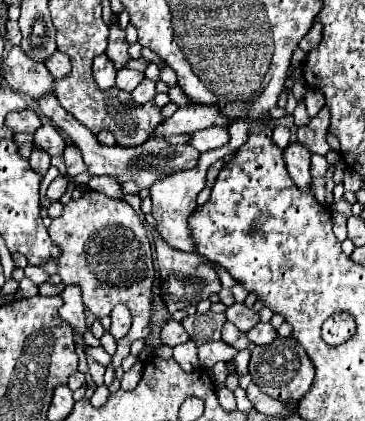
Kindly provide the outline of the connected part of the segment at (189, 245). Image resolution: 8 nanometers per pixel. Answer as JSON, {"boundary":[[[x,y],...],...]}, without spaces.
{"boundary":[[[239,119],[239,121],[233,121],[228,127],[228,132],[230,135],[227,145],[219,147],[219,149],[213,149],[213,151],[207,151],[207,153],[201,153],[199,157],[199,165],[195,169],[187,169],[187,171],[177,171],[161,181],[155,181],[151,185],[151,201],[152,201],[152,215],[157,222],[157,231],[163,235],[163,239],[175,247],[175,249],[181,249],[181,251],[195,251],[195,245],[189,237],[189,227],[187,227],[187,219],[191,213],[197,207],[195,203],[195,197],[197,193],[205,187],[205,173],[209,169],[211,163],[223,159],[225,155],[231,155],[234,153],[241,145],[247,141],[249,137],[249,122],[247,119]]]}

